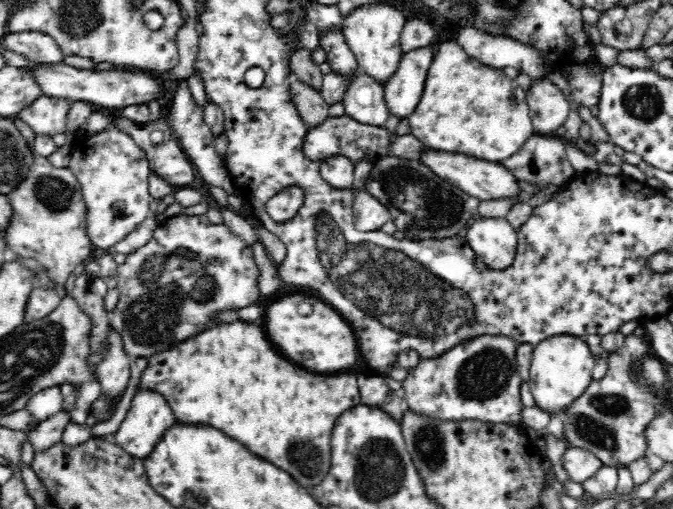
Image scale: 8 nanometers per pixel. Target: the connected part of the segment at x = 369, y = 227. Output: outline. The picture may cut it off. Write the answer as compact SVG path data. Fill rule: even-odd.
M358 191L352 206L355 227L362 232L375 231L390 222L390 213L376 198Z

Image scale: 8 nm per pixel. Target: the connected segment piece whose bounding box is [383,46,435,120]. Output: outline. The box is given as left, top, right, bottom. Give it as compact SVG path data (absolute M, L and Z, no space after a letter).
M429 46L404 53L397 72L390 76L388 84L384 84L386 105L399 120L412 115L420 103L434 56L435 51Z

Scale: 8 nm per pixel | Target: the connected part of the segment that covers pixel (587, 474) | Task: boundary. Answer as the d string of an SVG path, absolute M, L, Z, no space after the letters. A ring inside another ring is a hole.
M568 447L562 456L562 466L574 482L588 480L602 465L603 462L593 452L578 447Z

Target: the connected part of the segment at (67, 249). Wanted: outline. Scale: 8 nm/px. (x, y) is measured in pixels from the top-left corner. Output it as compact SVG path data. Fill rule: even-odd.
M34 154L34 162L32 162L30 172L18 184L16 190L6 196L12 206L12 211L14 211L10 226L4 230L7 246L20 257L38 260L41 265L46 267L50 279L56 285L64 286L68 275L74 268L86 258L93 257L95 251L86 232L86 204L80 181L69 167L54 167L46 157Z

